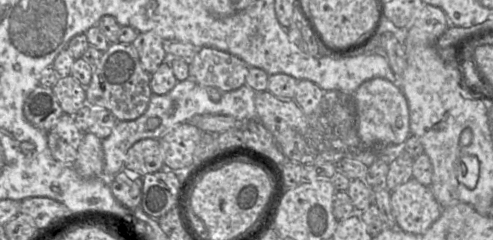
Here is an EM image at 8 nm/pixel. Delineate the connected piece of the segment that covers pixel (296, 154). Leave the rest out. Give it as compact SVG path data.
M268 90L256 92L254 102L257 119L273 135L287 160L307 165L324 162L335 164L349 158L369 167L378 158L376 150L359 137L353 95L338 90L326 91L319 106L310 115L304 114L294 99L278 98Z

